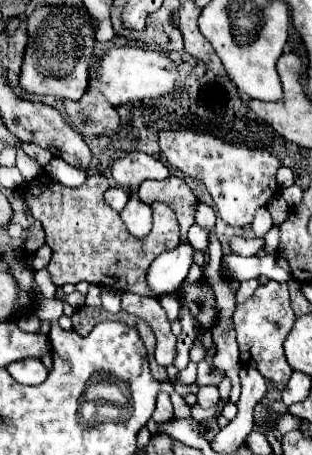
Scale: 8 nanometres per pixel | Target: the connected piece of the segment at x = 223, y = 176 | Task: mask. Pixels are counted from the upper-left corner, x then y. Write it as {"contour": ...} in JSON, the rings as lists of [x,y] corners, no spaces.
{"contour":[[[176,129],[160,131],[160,151],[166,155],[170,165],[180,169],[184,175],[200,179],[206,185],[216,203],[218,215],[228,225],[250,225],[256,209],[268,205],[270,199],[280,191],[276,183],[276,171],[282,167],[282,163],[266,149],[250,149],[228,143],[206,131]]]}

